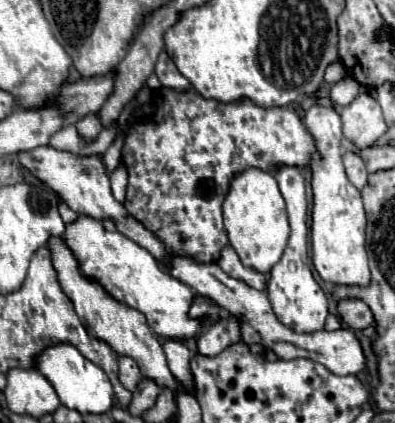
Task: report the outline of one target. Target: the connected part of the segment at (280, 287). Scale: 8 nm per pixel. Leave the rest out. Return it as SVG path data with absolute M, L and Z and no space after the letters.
M278 167L274 171L274 177L280 185L282 197L286 199L286 209L288 209L288 221L290 221L290 239L286 245L286 251L282 259L272 267L270 279L268 279L268 299L270 305L278 317L280 323L292 325L292 323L302 323L302 333L310 331L320 331L324 329L324 321L328 315L328 299L320 285L316 283L309 265L309 227L308 202L306 197L306 183L298 167Z

